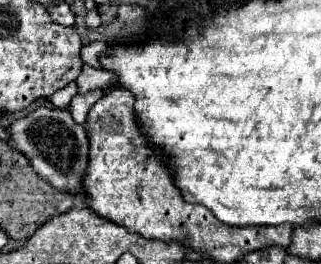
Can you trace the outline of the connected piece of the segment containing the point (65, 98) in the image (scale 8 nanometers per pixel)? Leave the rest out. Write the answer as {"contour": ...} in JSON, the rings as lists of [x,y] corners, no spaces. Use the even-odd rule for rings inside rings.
{"contour":[[[68,83],[68,85],[62,87],[58,93],[54,93],[52,97],[48,97],[48,101],[50,101],[54,107],[58,107],[58,109],[66,109],[68,103],[70,103],[70,99],[76,95],[76,91],[78,91],[76,83]]]}

